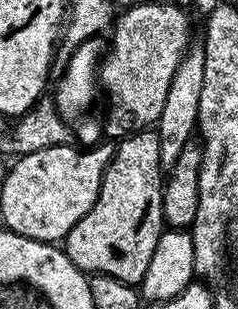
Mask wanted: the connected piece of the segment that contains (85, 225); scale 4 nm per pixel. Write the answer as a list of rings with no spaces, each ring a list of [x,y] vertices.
[[[144,131],[134,133],[131,137],[122,138],[115,145],[115,156],[107,165],[107,170],[101,181],[101,191],[97,195],[93,207],[89,207],[86,215],[67,233],[65,252],[68,259],[82,273],[109,275],[113,279],[121,279],[127,285],[138,286],[153,259],[157,239],[165,228],[163,220],[164,184],[165,170],[161,163],[161,143],[158,132]]]

